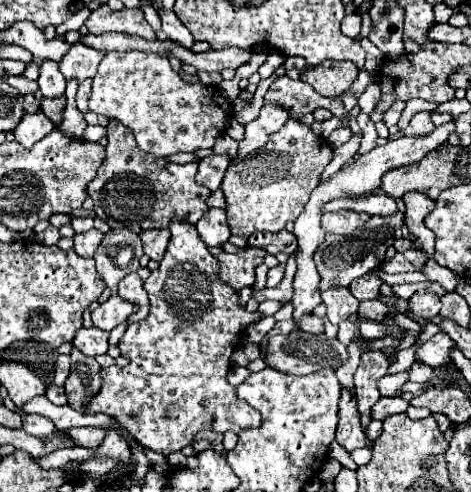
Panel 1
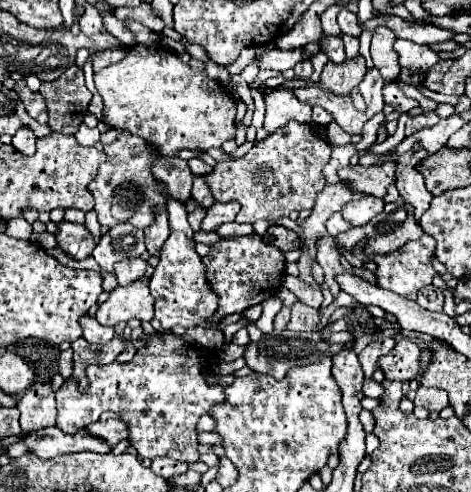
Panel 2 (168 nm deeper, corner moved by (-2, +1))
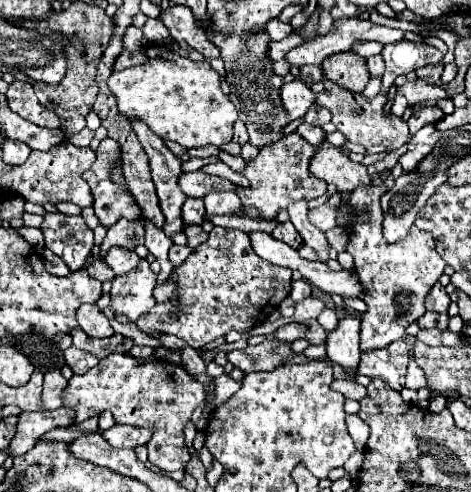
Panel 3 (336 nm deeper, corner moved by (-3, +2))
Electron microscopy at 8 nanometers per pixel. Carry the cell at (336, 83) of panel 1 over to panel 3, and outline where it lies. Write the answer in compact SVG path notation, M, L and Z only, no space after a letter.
M353 51L331 55L323 61L323 73L329 81L361 93L369 81L369 69L363 57Z

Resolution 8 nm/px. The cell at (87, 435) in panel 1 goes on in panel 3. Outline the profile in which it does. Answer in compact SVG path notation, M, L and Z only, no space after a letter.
M113 425L111 429L103 431L101 433L105 437L105 441L119 449L119 447L125 447L125 449L135 449L139 445L147 445L147 441L151 439L151 431L149 429L141 429L141 427L129 427L129 425Z

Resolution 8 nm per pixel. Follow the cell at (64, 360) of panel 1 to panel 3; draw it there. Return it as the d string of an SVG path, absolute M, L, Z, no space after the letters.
M69 347L65 351L65 361L73 369L75 375L83 375L83 373L87 373L91 367L95 367L99 363L99 357L91 355L87 351L81 351L77 347Z

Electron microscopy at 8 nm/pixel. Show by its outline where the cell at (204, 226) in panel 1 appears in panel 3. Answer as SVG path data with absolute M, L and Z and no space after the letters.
M211 191L203 197L209 215L231 215L241 207L241 199L235 191Z

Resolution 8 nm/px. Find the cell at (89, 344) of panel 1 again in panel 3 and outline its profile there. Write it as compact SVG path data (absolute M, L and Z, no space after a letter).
M81 305L77 309L77 321L79 327L89 335L89 337L111 337L113 329L109 325L109 319L103 315L103 311L97 305Z

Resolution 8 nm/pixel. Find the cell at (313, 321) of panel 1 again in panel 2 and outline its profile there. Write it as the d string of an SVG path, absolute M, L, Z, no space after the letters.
M296 300L292 306L292 320L288 322L288 330L292 332L312 332L320 324L318 310L306 306L304 302Z

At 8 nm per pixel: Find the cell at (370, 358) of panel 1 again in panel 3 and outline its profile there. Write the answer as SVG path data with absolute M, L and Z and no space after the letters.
M365 185L357 187L347 195L347 203L357 211L363 211L355 223L349 225L347 251L353 255L355 273L361 281L361 299L367 311L361 317L361 351L381 349L401 339L405 329L415 323L427 309L425 297L431 287L443 275L447 263L435 251L435 241L429 233L411 227L409 235L397 243L383 241L381 219L383 211L379 199L387 193L387 185Z

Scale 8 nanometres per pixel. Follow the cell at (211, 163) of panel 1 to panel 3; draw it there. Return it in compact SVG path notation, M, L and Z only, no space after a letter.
M189 197L189 199L183 203L181 219L183 219L183 227L189 227L189 225L201 225L201 223L205 221L205 207L203 207L203 199Z

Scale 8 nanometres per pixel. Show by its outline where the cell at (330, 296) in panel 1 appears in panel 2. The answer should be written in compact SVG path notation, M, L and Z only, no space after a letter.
M324 236L318 240L318 256L316 256L318 264L324 270L324 284L330 288L332 296L336 298L340 292L340 286L336 282L336 276L344 272L342 264L340 264L340 254L334 248L334 238L332 236Z

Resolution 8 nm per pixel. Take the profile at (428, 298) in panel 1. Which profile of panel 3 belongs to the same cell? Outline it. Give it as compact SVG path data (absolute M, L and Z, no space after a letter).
M435 283L435 287L431 289L431 293L427 295L427 301L425 301L425 307L427 311L439 311L439 313L445 313L447 307L449 307L449 295L445 291L445 287L441 283Z

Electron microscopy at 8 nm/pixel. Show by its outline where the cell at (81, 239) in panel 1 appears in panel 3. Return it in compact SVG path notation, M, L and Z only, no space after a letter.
M45 213L43 215L43 223L39 227L43 231L43 239L45 239L45 247L49 251L53 251L57 257L63 259L63 263L71 269L71 271L79 271L89 253L91 253L91 247L93 247L93 231L85 225L83 217L69 217L69 215L63 215L63 213Z

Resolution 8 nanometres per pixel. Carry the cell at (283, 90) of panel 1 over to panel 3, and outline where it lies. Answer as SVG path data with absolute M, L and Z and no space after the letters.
M325 79L323 85L325 85L325 89L317 95L317 103L331 111L331 117L333 117L331 123L335 125L335 129L339 133L343 133L343 137L349 143L357 143L363 147L385 145L387 149L399 149L401 145L409 143L411 135L409 135L407 123L393 113L385 113L385 103L387 103L385 93L379 93L373 99L365 99L363 93L351 93L349 89L343 89L343 87L331 83L329 79Z

